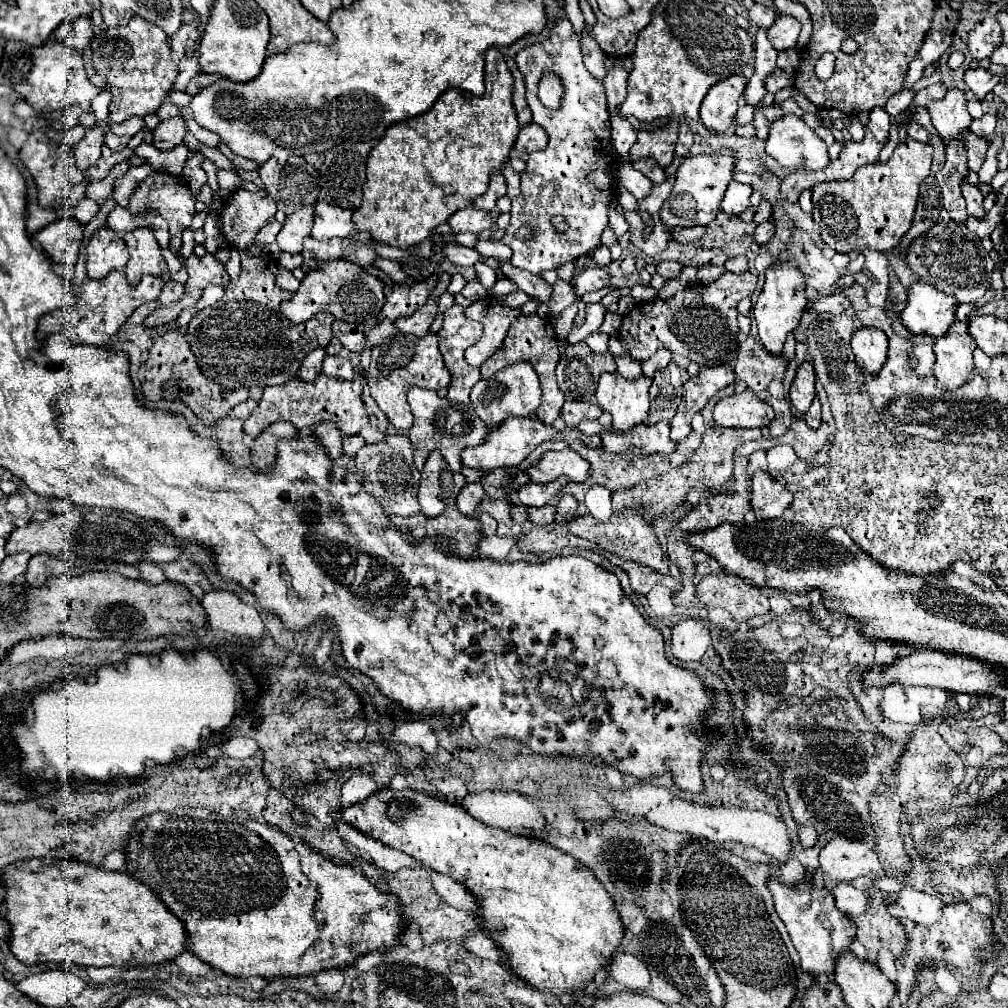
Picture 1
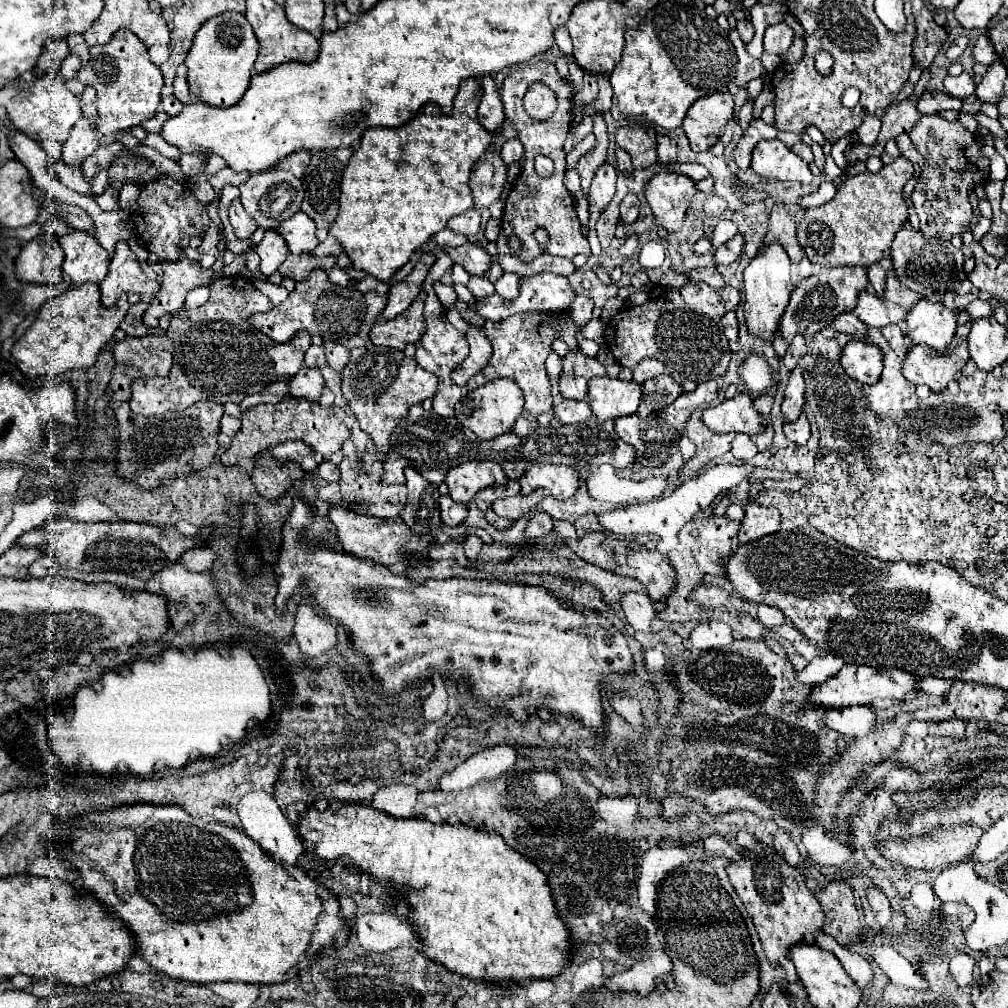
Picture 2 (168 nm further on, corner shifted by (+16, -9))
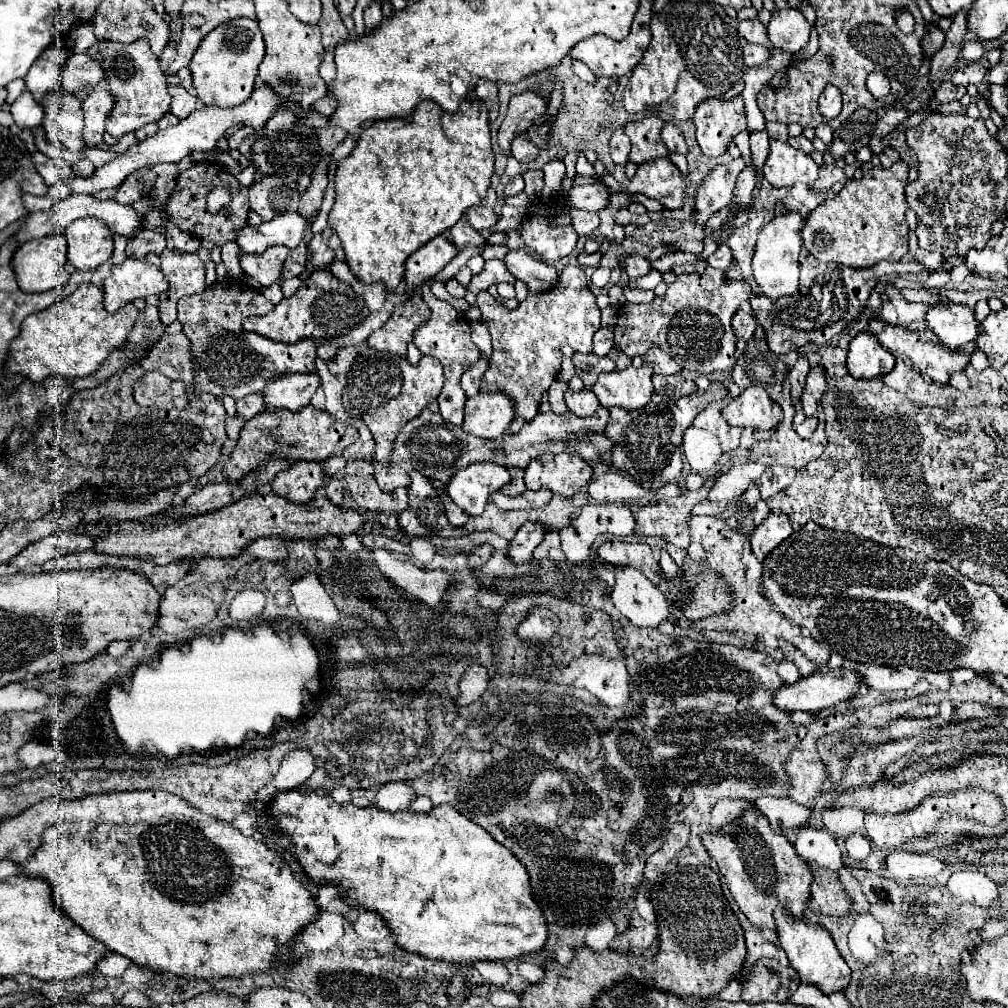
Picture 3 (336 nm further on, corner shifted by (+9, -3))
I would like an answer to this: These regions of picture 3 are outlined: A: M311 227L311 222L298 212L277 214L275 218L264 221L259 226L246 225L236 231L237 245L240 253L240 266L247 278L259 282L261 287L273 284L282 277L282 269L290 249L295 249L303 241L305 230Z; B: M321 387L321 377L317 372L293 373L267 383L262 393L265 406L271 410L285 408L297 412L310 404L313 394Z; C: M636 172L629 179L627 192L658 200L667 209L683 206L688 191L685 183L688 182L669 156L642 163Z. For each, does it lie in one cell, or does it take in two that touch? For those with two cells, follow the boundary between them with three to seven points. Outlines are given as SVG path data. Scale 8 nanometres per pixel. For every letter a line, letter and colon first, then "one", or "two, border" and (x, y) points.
A: two, border (290, 248), (284, 244), (274, 244), (268, 245), (259, 253), (241, 255)
B: one
C: one

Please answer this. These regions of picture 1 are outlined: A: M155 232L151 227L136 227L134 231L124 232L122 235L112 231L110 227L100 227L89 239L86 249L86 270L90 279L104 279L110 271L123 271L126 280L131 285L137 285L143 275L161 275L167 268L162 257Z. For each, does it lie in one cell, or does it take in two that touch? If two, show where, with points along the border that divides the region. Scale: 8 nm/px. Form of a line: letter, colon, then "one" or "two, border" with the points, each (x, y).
A: two, border (122, 235), (121, 237), (128, 254), (123, 270)

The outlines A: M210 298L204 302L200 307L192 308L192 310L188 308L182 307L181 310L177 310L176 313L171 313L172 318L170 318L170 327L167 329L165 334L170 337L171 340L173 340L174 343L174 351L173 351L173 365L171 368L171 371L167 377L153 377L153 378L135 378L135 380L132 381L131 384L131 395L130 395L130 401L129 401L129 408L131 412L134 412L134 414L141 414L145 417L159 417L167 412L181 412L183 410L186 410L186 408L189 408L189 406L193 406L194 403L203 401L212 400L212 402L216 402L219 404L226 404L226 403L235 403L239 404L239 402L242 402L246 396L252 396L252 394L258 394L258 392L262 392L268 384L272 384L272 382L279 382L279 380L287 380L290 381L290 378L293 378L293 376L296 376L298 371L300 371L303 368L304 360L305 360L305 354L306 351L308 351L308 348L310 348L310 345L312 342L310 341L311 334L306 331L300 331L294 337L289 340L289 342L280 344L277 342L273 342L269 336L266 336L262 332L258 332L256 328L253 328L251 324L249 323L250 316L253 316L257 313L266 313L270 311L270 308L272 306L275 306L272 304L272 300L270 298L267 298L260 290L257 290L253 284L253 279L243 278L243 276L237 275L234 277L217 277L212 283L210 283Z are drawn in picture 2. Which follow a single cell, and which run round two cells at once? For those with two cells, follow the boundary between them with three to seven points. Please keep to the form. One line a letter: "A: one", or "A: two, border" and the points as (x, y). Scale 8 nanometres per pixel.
A: one

